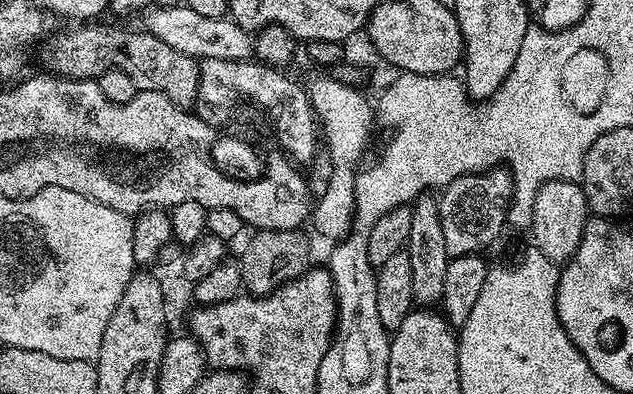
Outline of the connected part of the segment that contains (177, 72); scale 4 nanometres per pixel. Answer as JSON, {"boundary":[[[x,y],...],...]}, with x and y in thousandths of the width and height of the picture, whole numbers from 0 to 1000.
{"boundary":[[[122,61],[117,76],[98,86],[79,84],[66,109],[65,157],[73,180],[93,198],[137,198],[152,203],[163,183],[196,183],[216,231],[261,239],[283,272],[299,274],[311,256],[318,173],[313,150],[265,119],[248,91],[227,74],[196,76],[191,66],[153,66],[160,61]]]}

